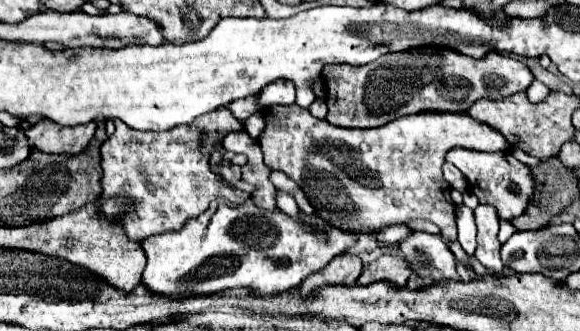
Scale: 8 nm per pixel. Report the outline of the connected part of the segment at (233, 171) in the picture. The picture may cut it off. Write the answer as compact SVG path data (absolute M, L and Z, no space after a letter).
M238 165L225 166L224 168L211 166L211 170L216 174L222 175L224 179L232 183L236 188L248 192L248 194L254 190L252 184L246 184L246 182L241 179L241 167Z

